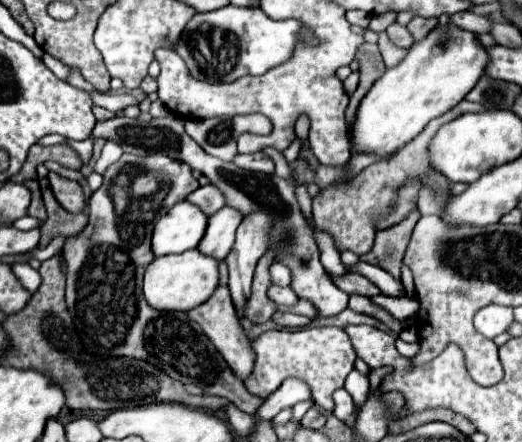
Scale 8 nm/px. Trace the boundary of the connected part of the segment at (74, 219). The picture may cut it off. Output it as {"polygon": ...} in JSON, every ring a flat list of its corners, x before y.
{"polygon":[[38,165,38,181,40,181,40,189,42,189,42,199,44,199,44,207,48,211,48,219,44,221,44,225,40,227,42,231,42,239,40,239,40,247,46,247,54,237,60,235,74,235,78,231,82,231,84,223,88,221,88,217,84,213,70,213,64,211,60,207,60,203,54,199,52,189,48,187,48,169,44,165]]}

